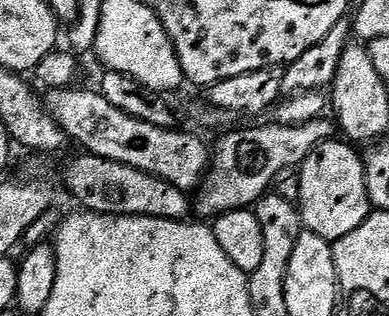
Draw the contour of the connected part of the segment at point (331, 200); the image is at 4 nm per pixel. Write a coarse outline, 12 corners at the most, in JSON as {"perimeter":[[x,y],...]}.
{"perimeter":[[331,138],[300,166],[302,227],[329,242],[370,217],[359,149]]}

